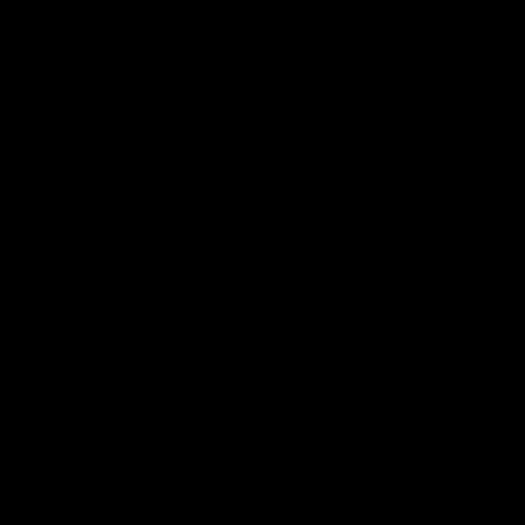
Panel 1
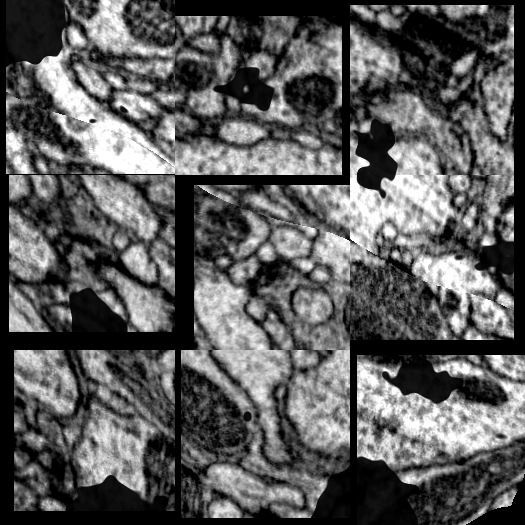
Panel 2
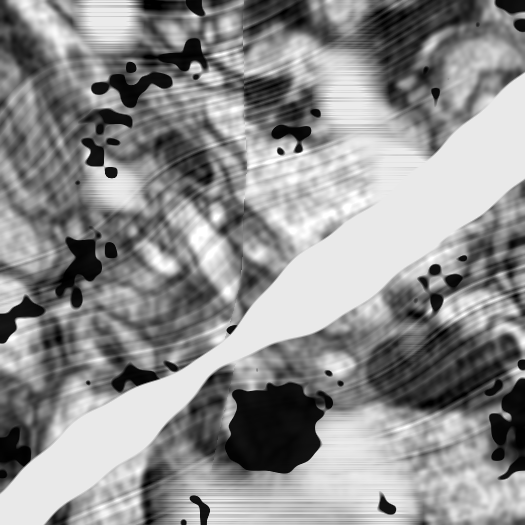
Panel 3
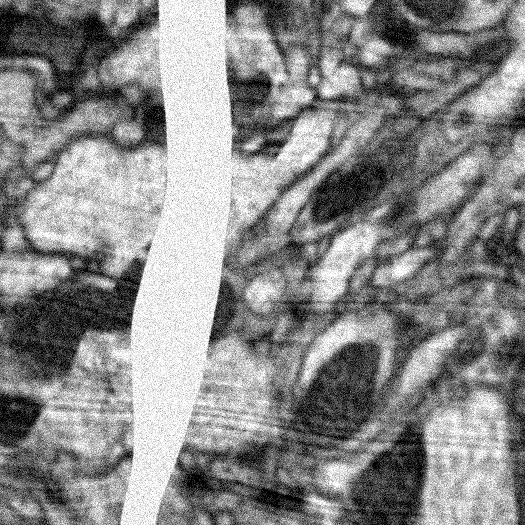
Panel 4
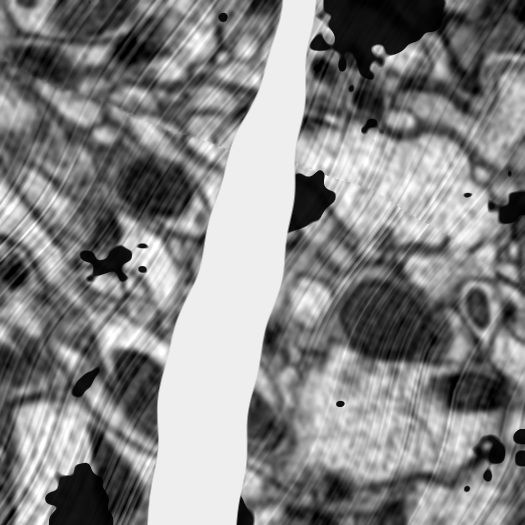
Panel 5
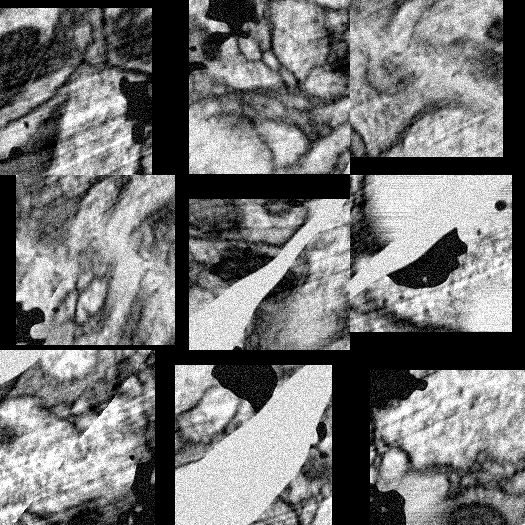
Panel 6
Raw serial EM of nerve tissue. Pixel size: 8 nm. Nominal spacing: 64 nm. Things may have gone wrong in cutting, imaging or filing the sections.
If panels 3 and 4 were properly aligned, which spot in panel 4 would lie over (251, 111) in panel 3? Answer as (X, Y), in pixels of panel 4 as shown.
(253, 122)

